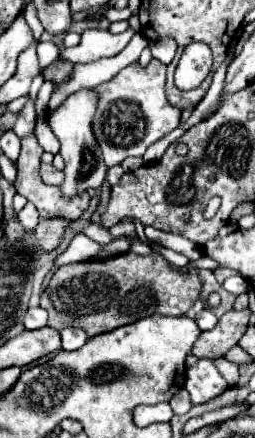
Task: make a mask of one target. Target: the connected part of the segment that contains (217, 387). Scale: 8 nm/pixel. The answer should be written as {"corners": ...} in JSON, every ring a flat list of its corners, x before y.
{"corners":[[199,359,195,365,187,367,187,377,183,385,191,395,191,405,207,403,229,389,227,381,219,375,215,359]]}

